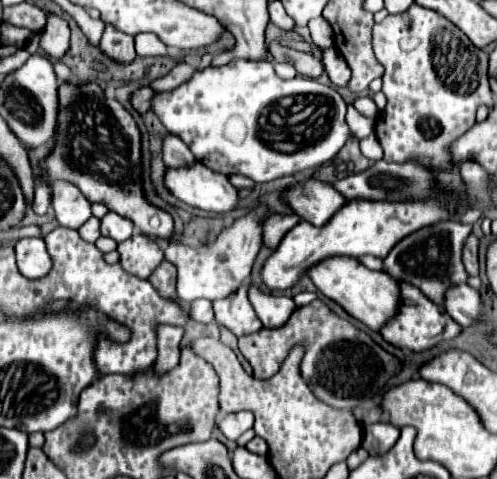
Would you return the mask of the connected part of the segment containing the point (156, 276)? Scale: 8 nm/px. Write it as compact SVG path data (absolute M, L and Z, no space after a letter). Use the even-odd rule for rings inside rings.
M164 261L164 265L160 265L150 275L150 283L156 289L160 289L160 295L168 299L176 299L176 267L172 267L172 263Z

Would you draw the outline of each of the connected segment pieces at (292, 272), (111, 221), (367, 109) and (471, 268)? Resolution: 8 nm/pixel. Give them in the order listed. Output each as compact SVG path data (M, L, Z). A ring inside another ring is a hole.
M348 201L328 223L328 227L312 227L308 221L298 223L294 229L290 229L280 245L270 253L270 257L264 261L260 269L262 283L268 289L290 289L296 285L310 267L318 265L320 261L328 257L362 257L362 255L374 255L382 257L388 255L392 249L392 243L396 239L402 239L404 235L410 235L412 231L426 227L428 223L450 219L446 209L440 203L428 201L426 205L420 203L364 203Z
M110 211L100 223L102 223L102 227L100 227L102 235L104 237L112 237L116 243L122 243L122 241L130 239L132 233L134 233L132 221L124 219L122 215L116 215L114 211Z
M368 95L358 97L352 105L354 105L354 107L356 107L356 111L360 111L364 117L376 119L376 115L378 115L378 107L376 107L376 103L372 101L372 97L368 97Z
M470 235L468 243L464 243L464 245L466 245L466 247L464 247L464 267L466 267L468 275L478 277L478 273L480 273L480 263L478 263L478 245L480 245L480 241L478 241L474 235Z

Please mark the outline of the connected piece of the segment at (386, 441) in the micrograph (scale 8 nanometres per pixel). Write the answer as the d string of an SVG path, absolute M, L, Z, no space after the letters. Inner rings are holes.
M372 423L364 425L364 437L362 437L362 447L370 455L382 455L388 451L396 441L398 441L400 429L394 427L392 423Z

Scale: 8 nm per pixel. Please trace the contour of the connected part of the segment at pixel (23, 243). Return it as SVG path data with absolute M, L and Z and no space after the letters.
M26 237L16 243L16 261L18 269L28 279L42 279L52 269L52 257L46 251L46 243L36 237Z

